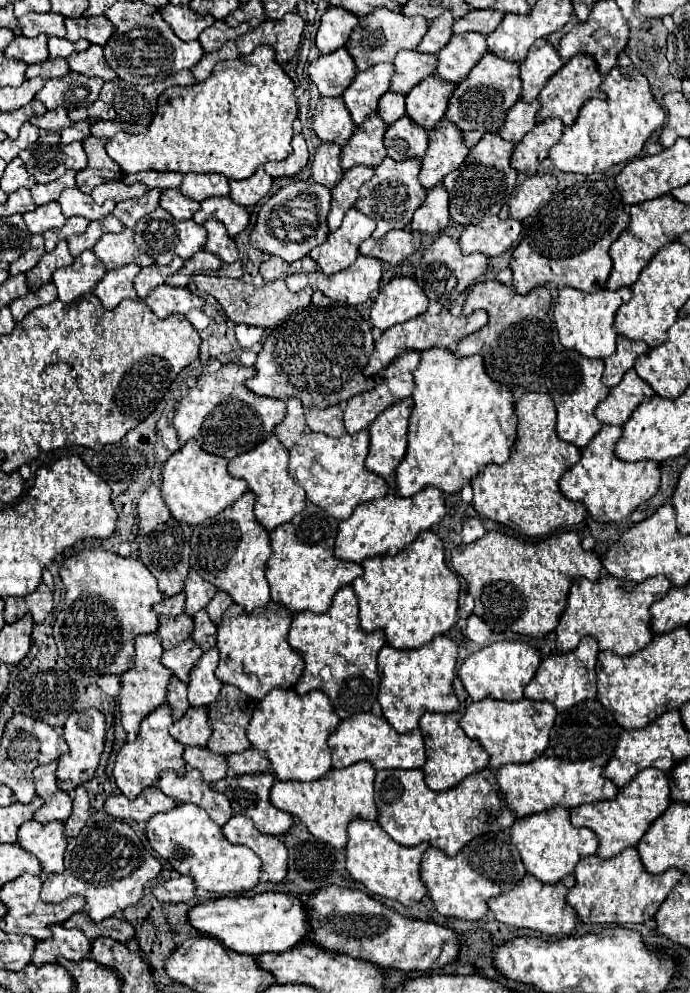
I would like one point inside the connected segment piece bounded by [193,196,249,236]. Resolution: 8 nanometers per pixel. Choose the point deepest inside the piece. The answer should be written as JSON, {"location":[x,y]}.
{"location":[235,218]}

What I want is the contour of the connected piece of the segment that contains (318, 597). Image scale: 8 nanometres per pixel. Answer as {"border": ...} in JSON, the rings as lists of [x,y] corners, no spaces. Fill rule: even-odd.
{"border":[[[307,504],[305,510],[299,512],[291,522],[285,522],[269,532],[273,558],[267,562],[267,580],[273,602],[285,604],[291,612],[309,610],[321,614],[331,606],[331,600],[341,586],[351,584],[363,574],[361,564],[337,560],[333,552],[337,526],[339,522],[325,514],[325,510]]]}

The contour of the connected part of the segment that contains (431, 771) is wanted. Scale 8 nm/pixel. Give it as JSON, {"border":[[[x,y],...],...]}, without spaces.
{"border":[[[461,710],[449,712],[449,714],[425,712],[419,720],[419,728],[423,732],[425,750],[427,750],[427,762],[423,766],[425,784],[433,790],[453,788],[465,776],[479,772],[489,764],[489,754],[485,754],[485,748],[477,740],[467,738],[467,734],[459,726],[459,720],[461,720]]]}

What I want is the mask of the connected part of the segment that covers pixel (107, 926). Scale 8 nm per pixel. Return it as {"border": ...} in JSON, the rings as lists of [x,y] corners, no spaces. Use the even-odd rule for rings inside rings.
{"border":[[[79,912],[79,914],[73,914],[67,922],[63,922],[63,926],[83,930],[89,940],[95,940],[99,936],[107,936],[107,938],[113,938],[117,942],[129,942],[131,938],[135,938],[133,924],[127,922],[121,916],[113,916],[113,918],[105,918],[101,922],[93,922],[85,912]]]}

